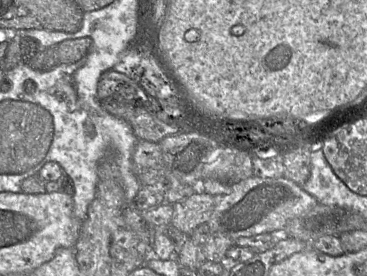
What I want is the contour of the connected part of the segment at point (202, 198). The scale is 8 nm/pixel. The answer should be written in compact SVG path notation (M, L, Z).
M203 192L193 193L185 200L173 204L174 213L170 224L188 236L210 218L217 197Z

